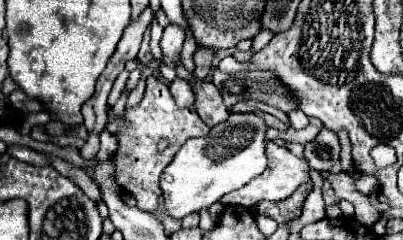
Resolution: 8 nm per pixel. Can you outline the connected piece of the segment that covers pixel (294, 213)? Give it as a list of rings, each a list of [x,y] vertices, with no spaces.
[[[300,186],[290,198],[282,200],[282,202],[270,202],[263,200],[257,204],[259,214],[274,218],[278,224],[298,218],[302,212],[302,202],[308,196],[308,186]]]

